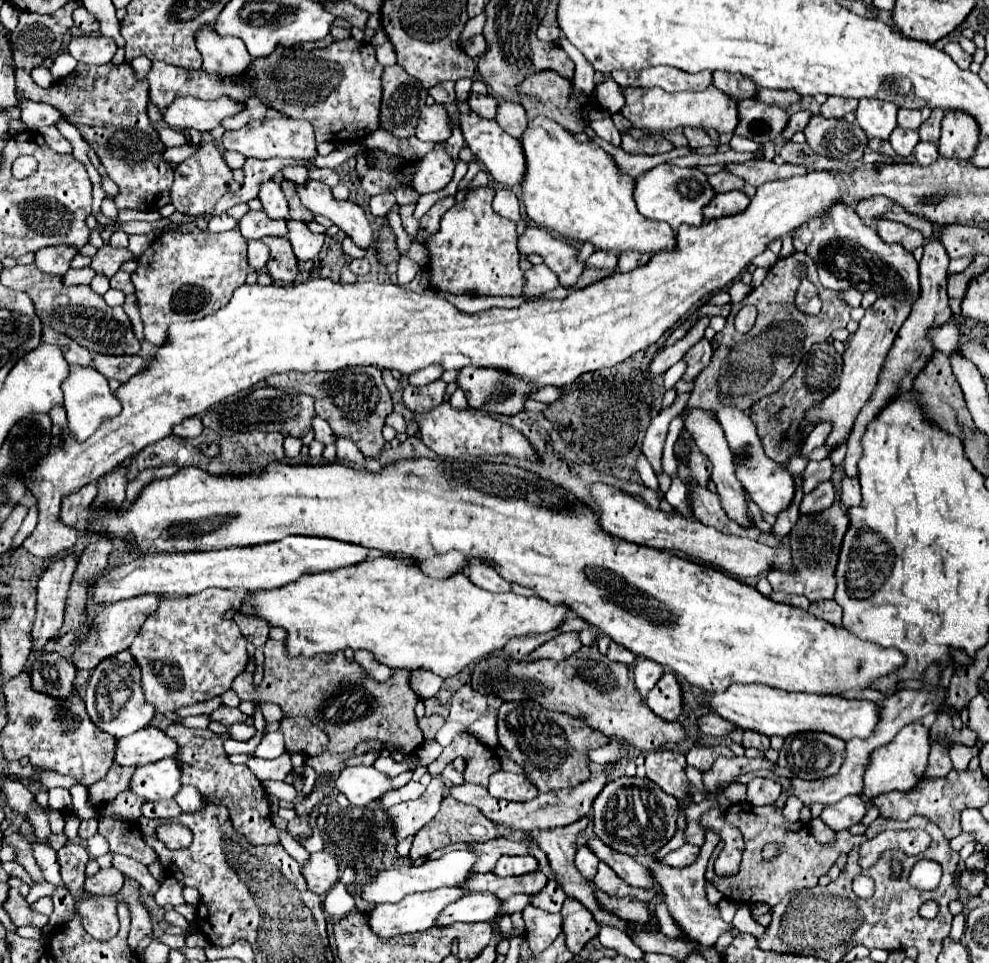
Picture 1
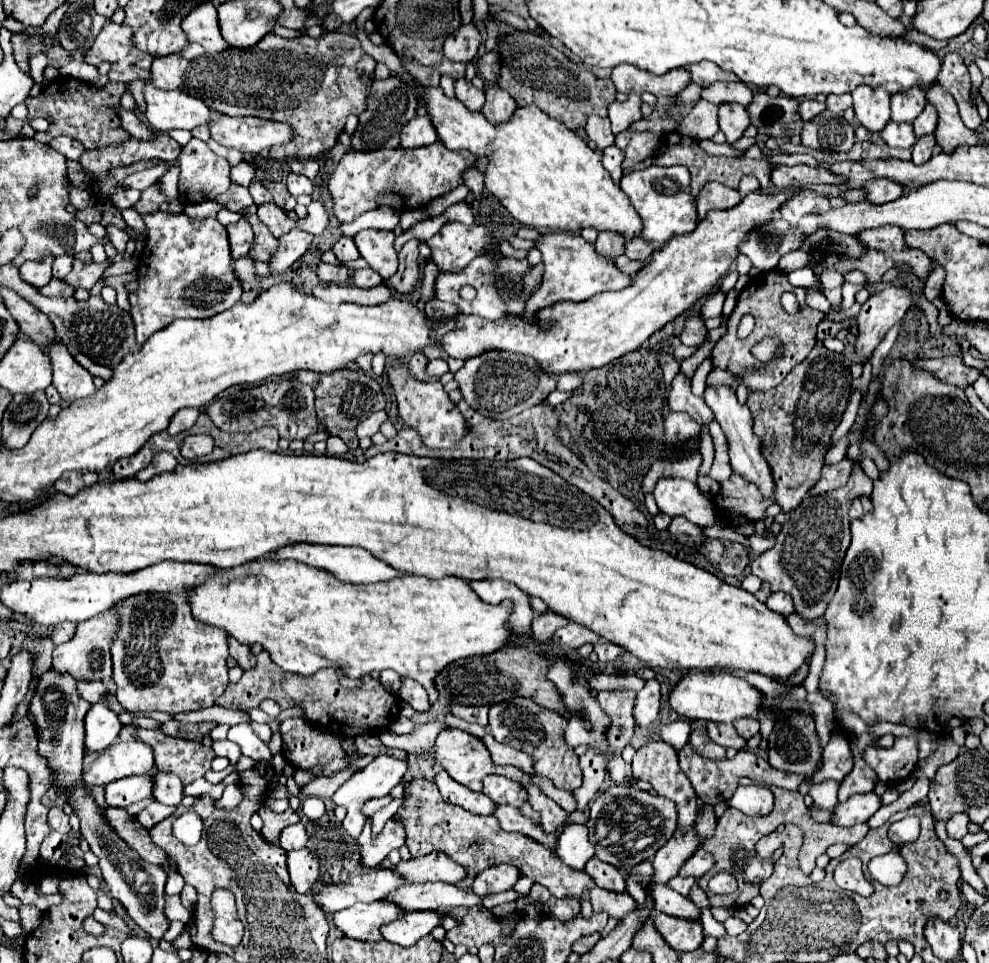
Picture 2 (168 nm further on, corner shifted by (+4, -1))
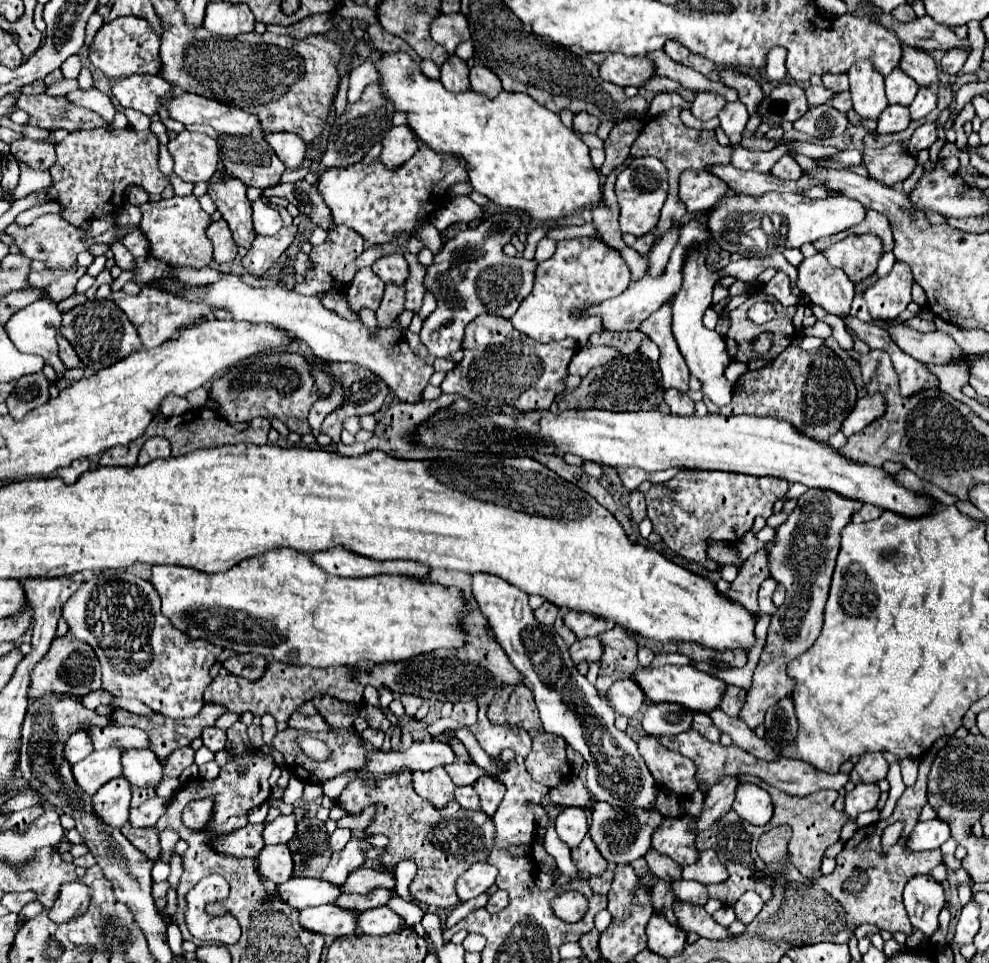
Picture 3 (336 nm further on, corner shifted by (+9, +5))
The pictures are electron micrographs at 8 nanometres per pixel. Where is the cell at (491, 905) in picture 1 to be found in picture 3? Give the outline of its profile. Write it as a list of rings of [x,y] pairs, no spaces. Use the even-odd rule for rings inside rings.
[[[376,907],[362,911],[360,917],[356,917],[356,933],[360,935],[390,935],[398,933],[404,927],[404,919],[398,917],[388,907]]]

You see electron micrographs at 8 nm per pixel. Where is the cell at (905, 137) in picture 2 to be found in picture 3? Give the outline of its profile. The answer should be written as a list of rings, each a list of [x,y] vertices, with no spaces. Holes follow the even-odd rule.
[[[888,105],[884,109],[884,113],[880,113],[878,117],[878,133],[886,135],[886,133],[896,133],[896,131],[904,131],[910,123],[910,113],[908,107],[904,105]]]

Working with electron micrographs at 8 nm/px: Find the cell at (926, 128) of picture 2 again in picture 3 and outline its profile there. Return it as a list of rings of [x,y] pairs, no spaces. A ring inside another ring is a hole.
[[[920,87],[918,93],[916,93],[916,99],[914,99],[912,105],[910,105],[910,115],[912,115],[912,119],[922,119],[922,117],[926,117],[934,107],[936,107],[936,93],[934,93],[934,89],[932,89],[932,87],[930,87],[930,89]]]

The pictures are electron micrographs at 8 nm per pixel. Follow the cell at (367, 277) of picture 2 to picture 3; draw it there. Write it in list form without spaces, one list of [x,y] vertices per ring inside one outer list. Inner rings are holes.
[[[364,267],[356,273],[354,283],[348,289],[348,307],[352,313],[360,313],[360,309],[376,311],[380,307],[384,293],[384,283],[372,273],[370,267]]]

